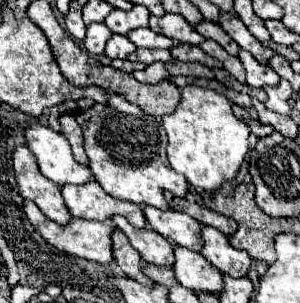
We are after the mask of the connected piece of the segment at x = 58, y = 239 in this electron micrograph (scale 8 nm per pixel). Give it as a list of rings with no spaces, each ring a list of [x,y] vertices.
[[[26,200],[24,204],[24,212],[30,220],[30,224],[42,234],[42,238],[46,238],[46,242],[50,242],[56,250],[62,250],[70,256],[78,256],[78,258],[86,258],[86,260],[92,260],[92,262],[98,262],[98,264],[110,264],[114,260],[112,256],[112,232],[116,230],[114,222],[112,220],[104,220],[104,222],[92,222],[92,220],[82,220],[82,218],[72,218],[70,224],[66,226],[60,226],[56,224],[54,220],[46,218],[42,214],[42,210]]]

